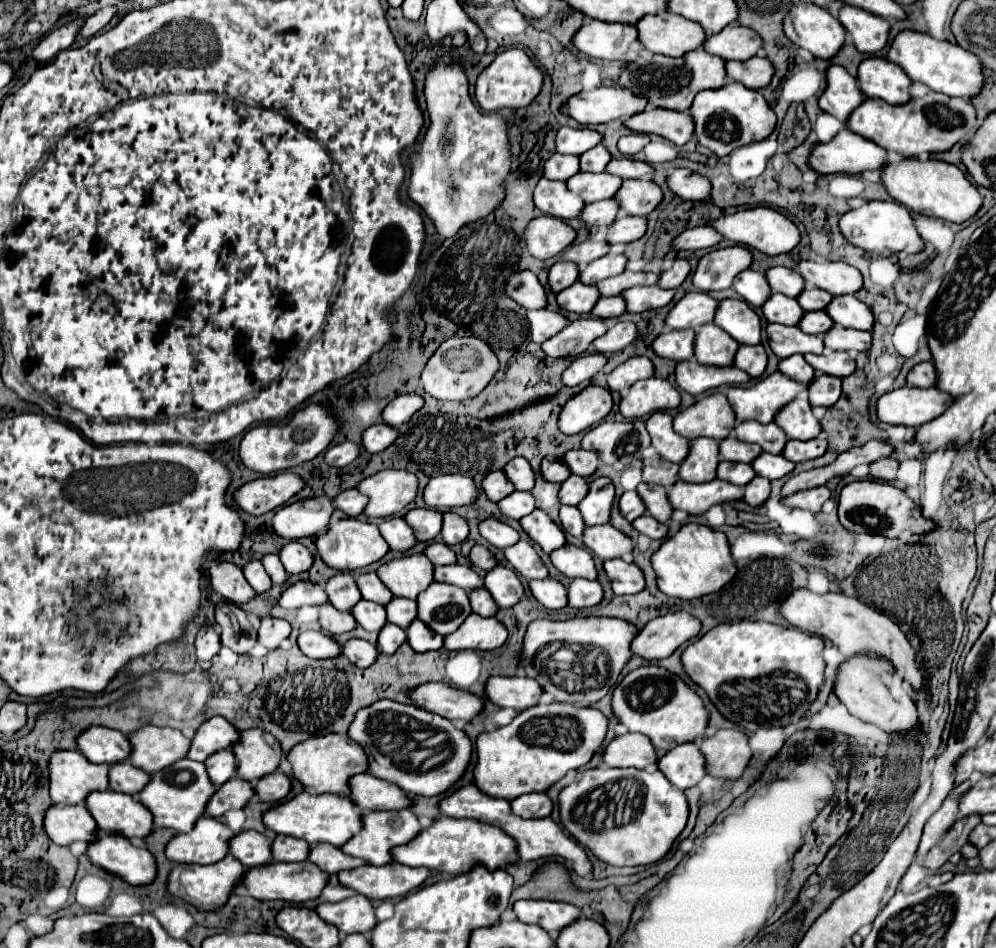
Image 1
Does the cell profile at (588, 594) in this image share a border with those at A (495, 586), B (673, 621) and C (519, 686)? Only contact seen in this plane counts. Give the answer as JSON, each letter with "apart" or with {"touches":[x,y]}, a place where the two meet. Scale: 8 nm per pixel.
{"A":"apart","B":"apart","C":"apart"}

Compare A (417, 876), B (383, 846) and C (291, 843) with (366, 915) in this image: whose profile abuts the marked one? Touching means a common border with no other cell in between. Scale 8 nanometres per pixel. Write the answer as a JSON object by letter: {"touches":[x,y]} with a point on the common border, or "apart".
{"A":{"touches":[364,895]},"B":"apart","C":"apart"}

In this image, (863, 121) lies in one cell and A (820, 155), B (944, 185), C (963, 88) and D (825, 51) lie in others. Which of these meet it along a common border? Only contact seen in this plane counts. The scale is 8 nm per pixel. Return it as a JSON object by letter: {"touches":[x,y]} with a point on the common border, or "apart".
{"A":{"touches":[868,139]},"B":{"touches":[906,157]},"C":{"touches":[949,95]},"D":"apart"}

